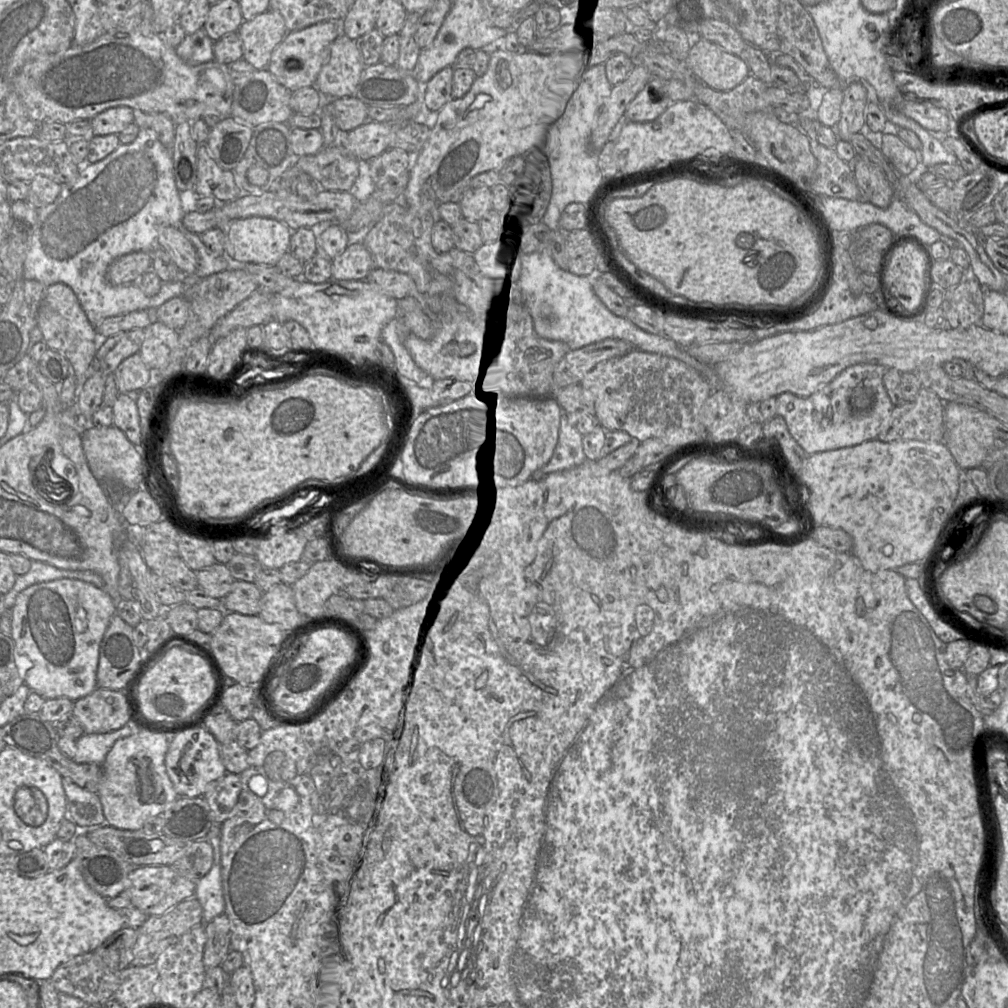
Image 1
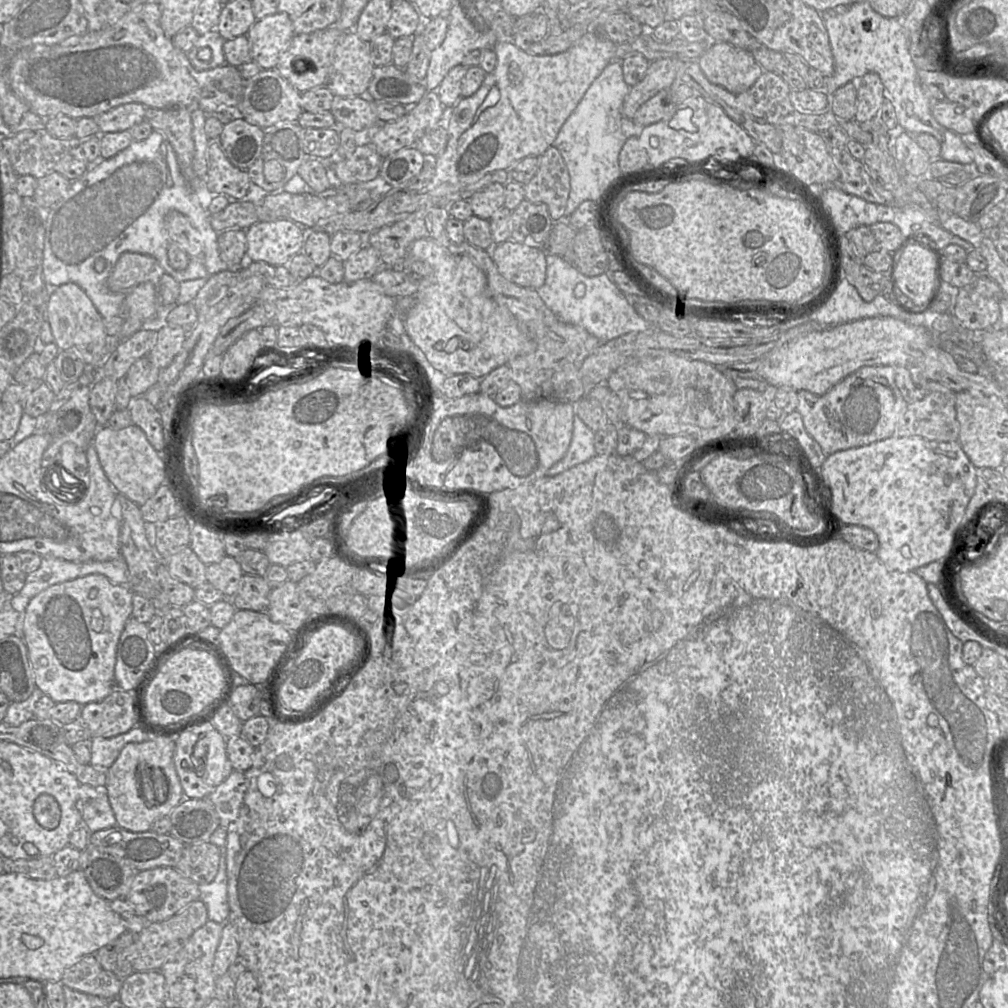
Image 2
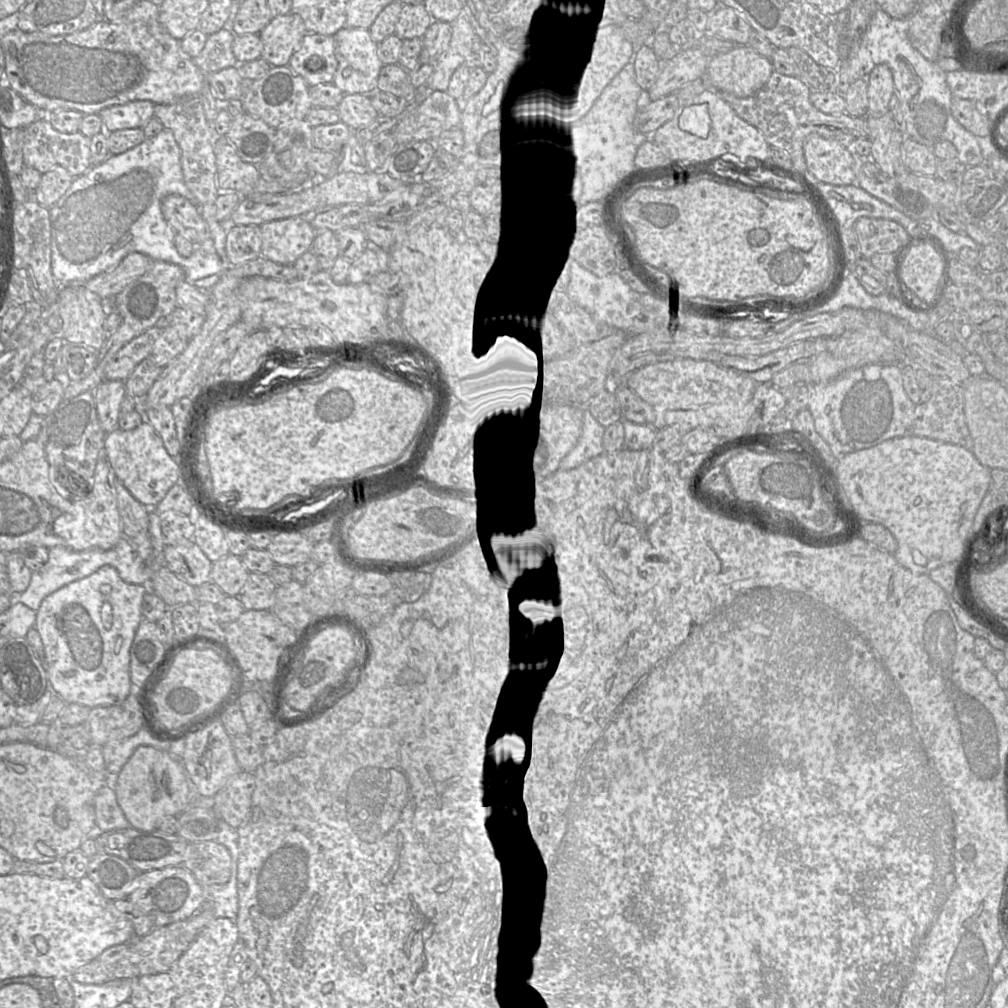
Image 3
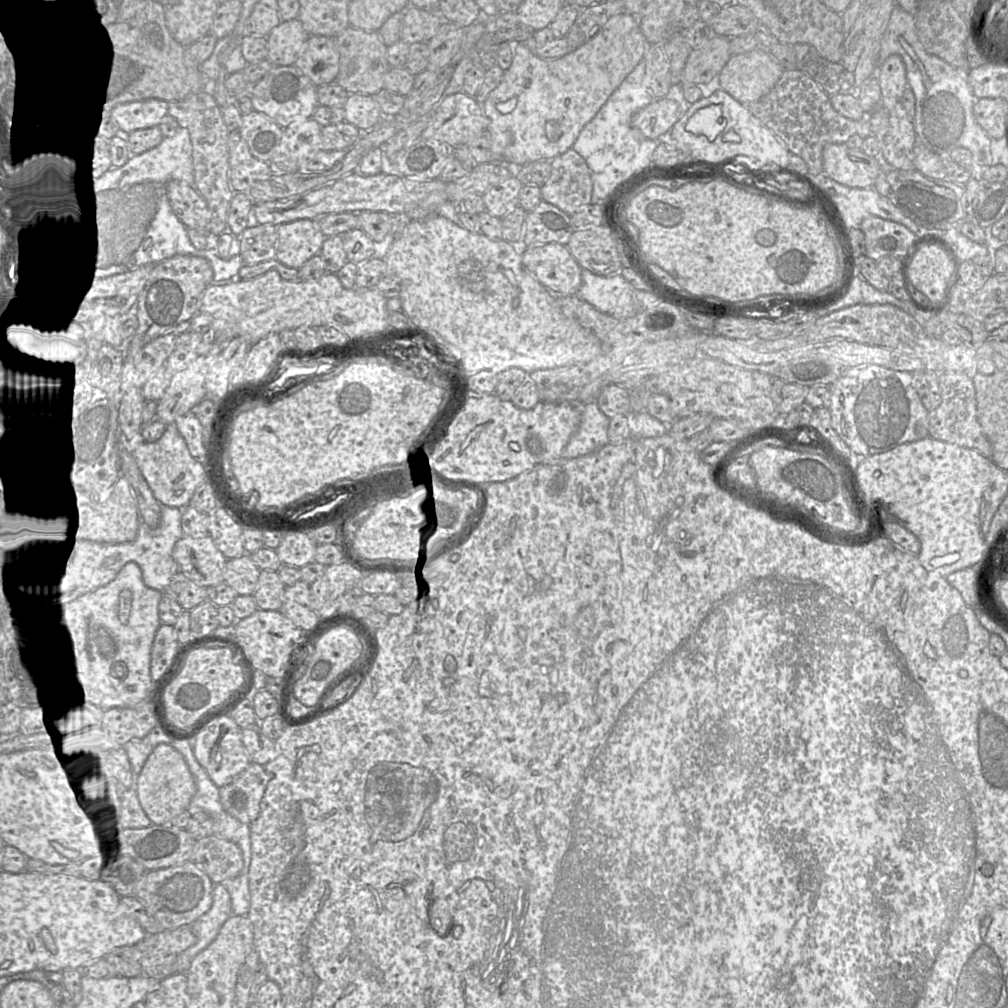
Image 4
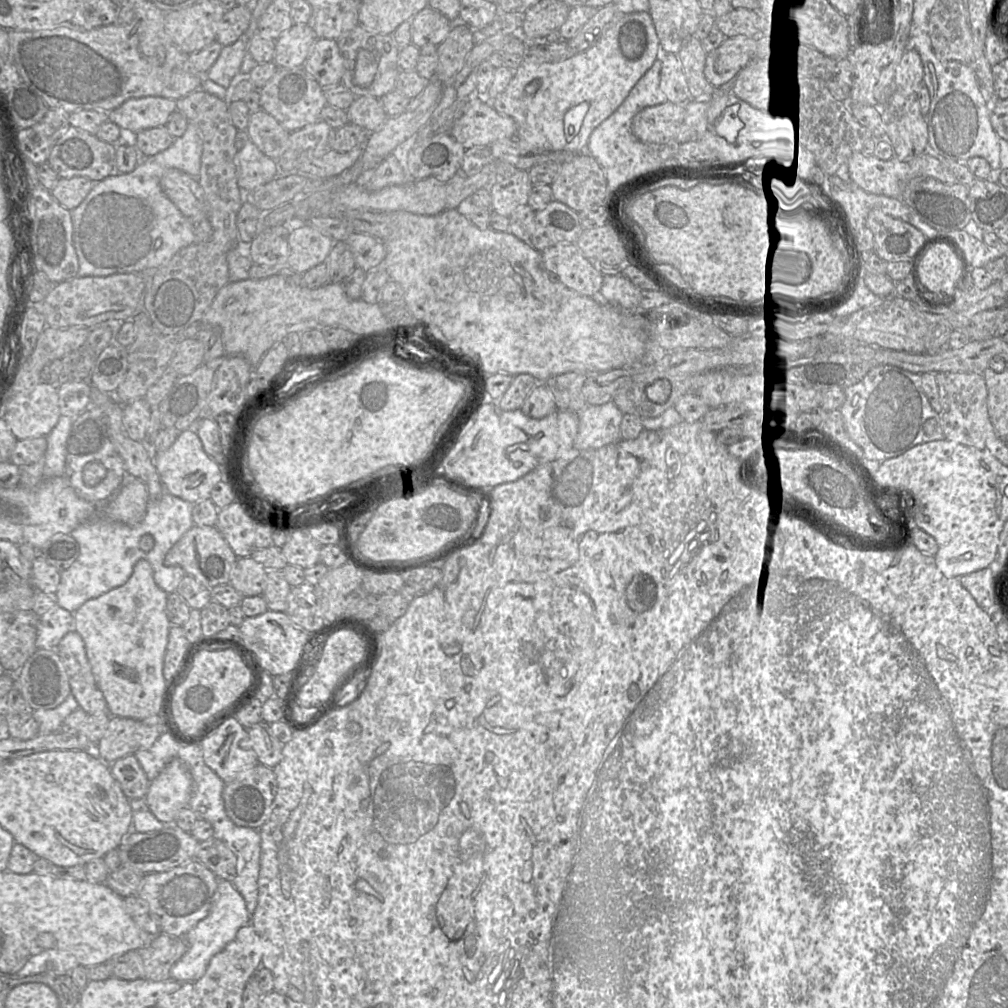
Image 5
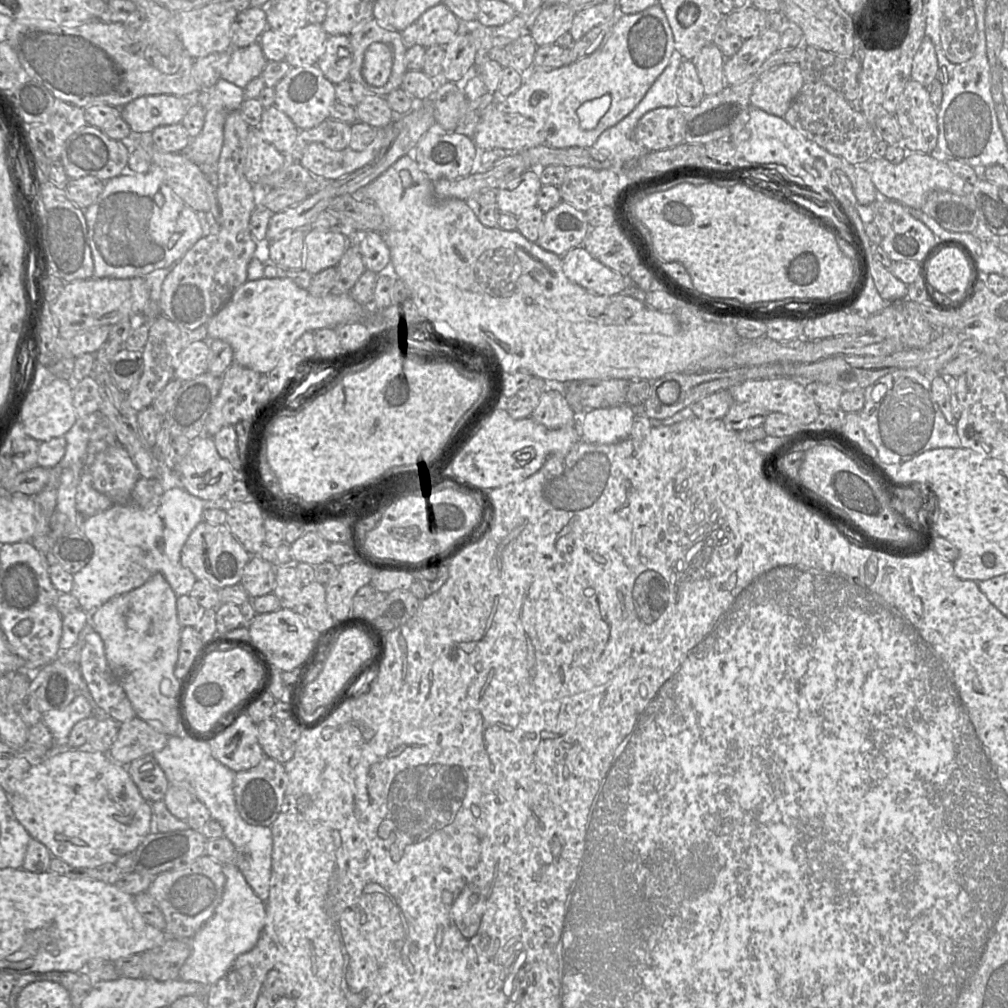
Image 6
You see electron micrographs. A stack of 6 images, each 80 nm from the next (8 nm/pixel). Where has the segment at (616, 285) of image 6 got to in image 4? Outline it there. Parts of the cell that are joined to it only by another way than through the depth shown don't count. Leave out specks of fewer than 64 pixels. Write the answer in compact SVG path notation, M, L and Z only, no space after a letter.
M546 243L521 248L522 264L555 296L574 296L582 283L582 268L566 245Z

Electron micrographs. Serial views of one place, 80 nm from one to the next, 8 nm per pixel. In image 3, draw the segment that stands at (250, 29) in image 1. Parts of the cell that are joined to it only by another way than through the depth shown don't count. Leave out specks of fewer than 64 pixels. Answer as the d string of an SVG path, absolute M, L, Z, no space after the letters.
M295 13L272 18L259 33L263 44L261 58L273 67L288 66L306 33L302 18Z

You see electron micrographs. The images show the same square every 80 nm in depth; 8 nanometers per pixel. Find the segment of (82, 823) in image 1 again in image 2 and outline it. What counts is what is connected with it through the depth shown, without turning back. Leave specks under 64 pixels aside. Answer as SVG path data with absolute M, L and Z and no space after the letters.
M81 784L77 808L82 822L91 832L117 826L105 787Z

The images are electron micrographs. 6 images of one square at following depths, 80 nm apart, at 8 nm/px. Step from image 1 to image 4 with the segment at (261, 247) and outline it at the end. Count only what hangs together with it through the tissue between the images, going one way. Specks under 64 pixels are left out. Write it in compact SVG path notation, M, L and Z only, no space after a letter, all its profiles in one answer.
M298 219L276 227L275 259L299 269L309 258L319 255L326 236L310 219Z

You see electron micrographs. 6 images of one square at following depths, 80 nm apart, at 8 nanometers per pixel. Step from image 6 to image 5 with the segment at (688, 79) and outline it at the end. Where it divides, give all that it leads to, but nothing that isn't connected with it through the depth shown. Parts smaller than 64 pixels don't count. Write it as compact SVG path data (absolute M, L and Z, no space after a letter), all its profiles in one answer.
M659 46L658 60L661 61L660 88L667 100L677 104L691 101L691 94L681 62L675 53L663 52Z

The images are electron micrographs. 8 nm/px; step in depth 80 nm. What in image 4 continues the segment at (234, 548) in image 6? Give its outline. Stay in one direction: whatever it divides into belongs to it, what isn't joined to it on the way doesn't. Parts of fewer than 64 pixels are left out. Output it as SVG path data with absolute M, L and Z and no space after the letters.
M209 534L204 537L183 536L174 545L171 556L179 571L201 587L224 582L227 559L216 548Z

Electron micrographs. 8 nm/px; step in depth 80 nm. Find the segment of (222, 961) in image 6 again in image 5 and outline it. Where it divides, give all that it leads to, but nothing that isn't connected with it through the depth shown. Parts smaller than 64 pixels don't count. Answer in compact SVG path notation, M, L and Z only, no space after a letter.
M219 880L215 901L210 913L199 921L186 935L187 951L172 966L170 979L179 982L195 982L206 972L207 966L217 953L221 952L228 943L233 941L238 930L250 923L245 899L232 882Z

